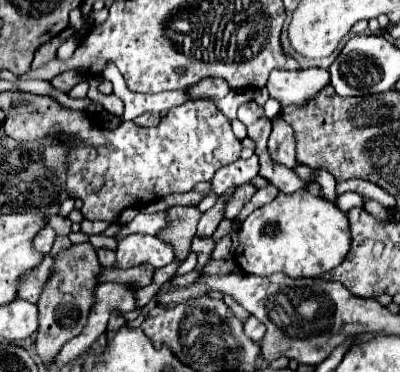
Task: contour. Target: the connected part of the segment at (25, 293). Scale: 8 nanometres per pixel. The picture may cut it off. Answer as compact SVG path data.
M46 254L44 260L38 266L34 266L34 270L30 270L30 274L24 274L22 282L18 282L18 298L24 298L34 304L38 300L42 284L50 274L50 266L52 266L52 256Z

